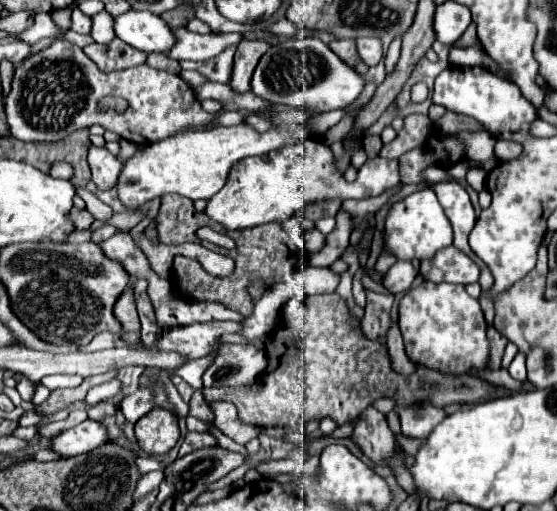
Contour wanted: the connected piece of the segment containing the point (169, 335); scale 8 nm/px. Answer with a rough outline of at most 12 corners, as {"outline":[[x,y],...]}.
{"outline":[[238,322],[190,324],[164,332],[156,348],[186,358],[206,356]]}

